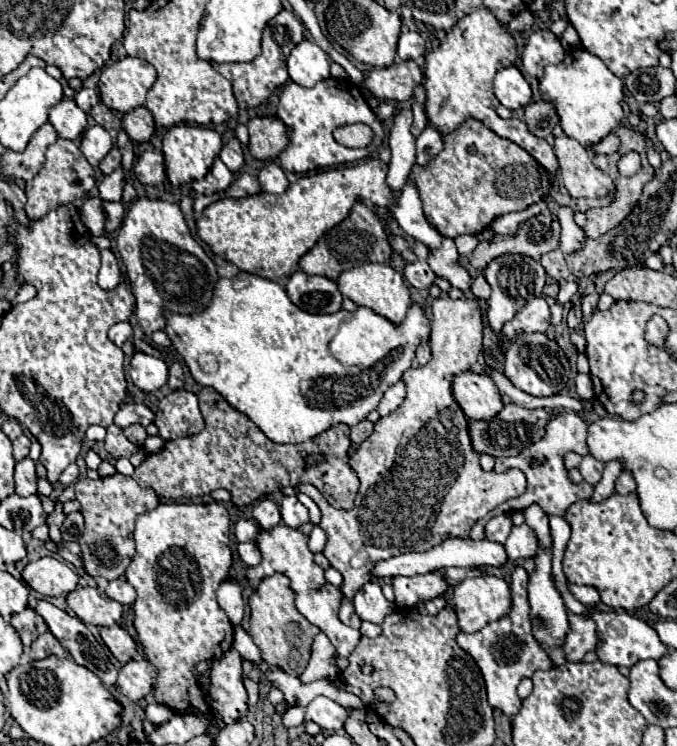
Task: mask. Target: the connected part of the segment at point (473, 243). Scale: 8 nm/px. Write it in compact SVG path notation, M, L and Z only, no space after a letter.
M461 235L459 239L455 239L459 255L465 255L465 257L469 257L473 253L473 249L477 247L477 243L479 243L479 239L475 235Z

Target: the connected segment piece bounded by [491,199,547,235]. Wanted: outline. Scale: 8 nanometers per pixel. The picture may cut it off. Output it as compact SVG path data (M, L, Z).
M543 199L541 203L529 205L527 209L519 211L519 213L501 215L501 217L497 217L497 219L491 223L491 231L493 231L495 235L499 235L499 233L501 233L501 235L513 235L523 221L527 221L527 219L533 217L533 215L539 215L545 207L547 207L547 199Z

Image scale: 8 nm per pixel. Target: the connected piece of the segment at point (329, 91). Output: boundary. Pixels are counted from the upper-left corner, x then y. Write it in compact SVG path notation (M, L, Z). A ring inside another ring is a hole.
M325 79L319 81L315 87L307 89L293 81L289 81L279 97L277 103L277 115L283 119L283 123L291 131L291 141L287 149L281 153L281 167L289 173L307 173L313 169L325 169L325 167L337 167L343 163L367 159L373 155L373 151L379 149L385 133L381 121L375 117L373 109L367 105L363 93L359 87L351 81L341 79ZM347 123L365 123L373 129L373 141L363 149L349 149L345 145L339 145L333 139L333 129L347 125Z

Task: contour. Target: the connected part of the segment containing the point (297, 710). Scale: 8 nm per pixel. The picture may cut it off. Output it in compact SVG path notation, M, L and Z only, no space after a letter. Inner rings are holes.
M289 707L283 717L281 717L281 723L285 727L297 727L297 725L303 725L303 719L305 717L305 707Z

